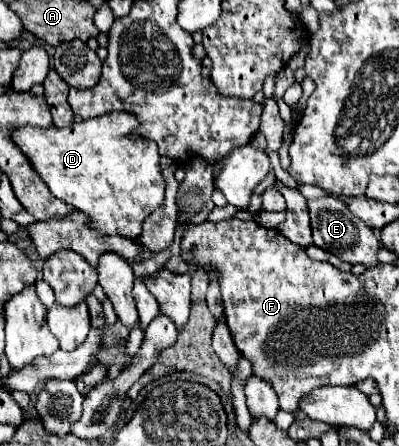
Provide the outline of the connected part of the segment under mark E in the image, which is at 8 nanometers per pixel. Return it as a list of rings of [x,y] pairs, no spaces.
[[[325,196],[317,200],[309,200],[307,204],[309,204],[309,214],[311,214],[311,230],[313,230],[315,246],[333,252],[335,256],[339,256],[341,260],[349,264],[361,264],[365,268],[379,266],[379,260],[377,260],[377,252],[381,246],[379,240],[375,240],[373,230],[367,224],[363,224],[363,220],[353,216],[343,202],[331,196]]]

